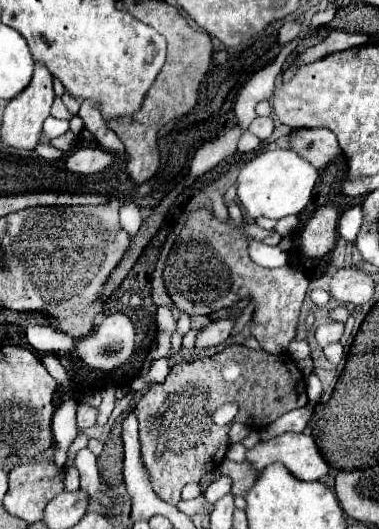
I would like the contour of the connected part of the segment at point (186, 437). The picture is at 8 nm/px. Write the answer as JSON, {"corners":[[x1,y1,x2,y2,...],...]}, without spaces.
{"corners":[[237,347,235,361,243,371,211,371,211,357,191,363,179,361,163,385,153,385,137,403,141,461,149,471,151,487,159,499,177,505,181,489,191,481,201,481,207,471,213,471,225,459,229,447,229,427,217,427,211,419,217,407,227,401,239,403,239,413,233,421,263,429,283,413,305,407,305,377,289,355,273,355,263,349,253,351]]}

